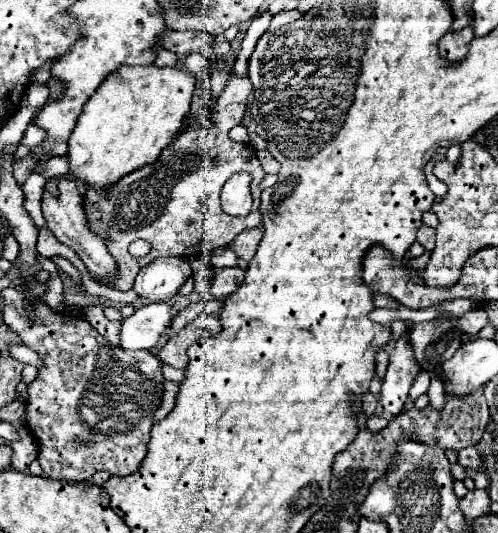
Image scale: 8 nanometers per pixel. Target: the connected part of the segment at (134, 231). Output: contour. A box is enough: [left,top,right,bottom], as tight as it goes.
[82,74,264,290]

